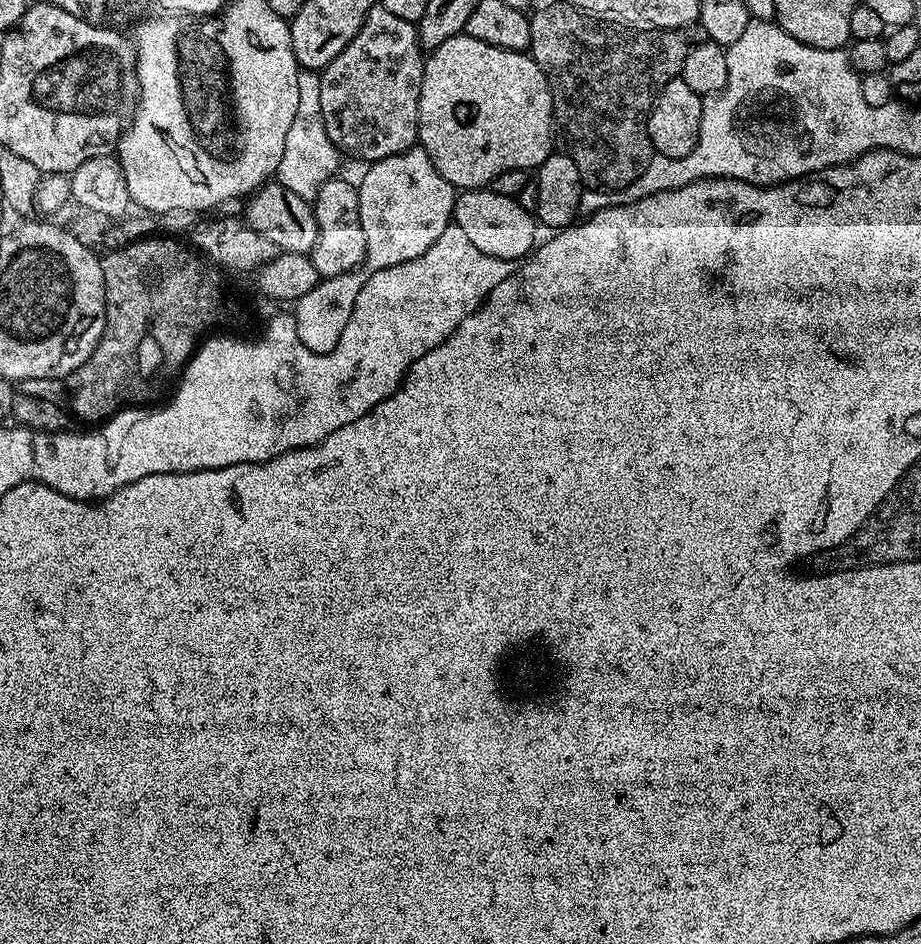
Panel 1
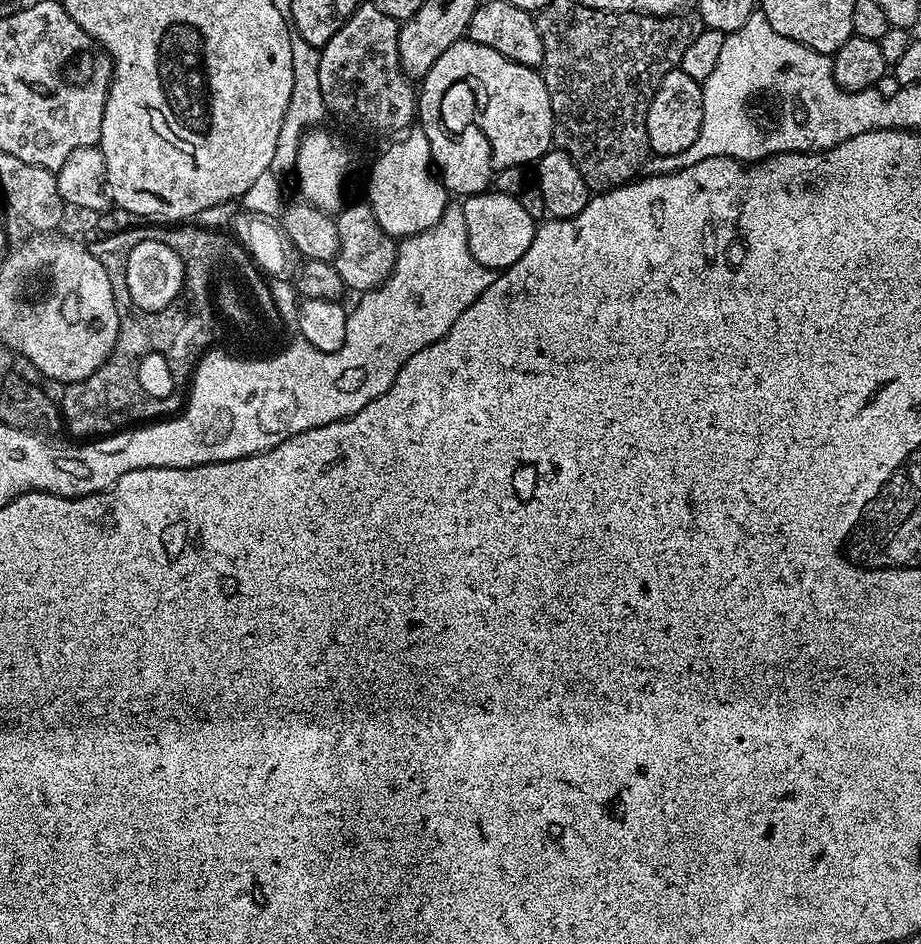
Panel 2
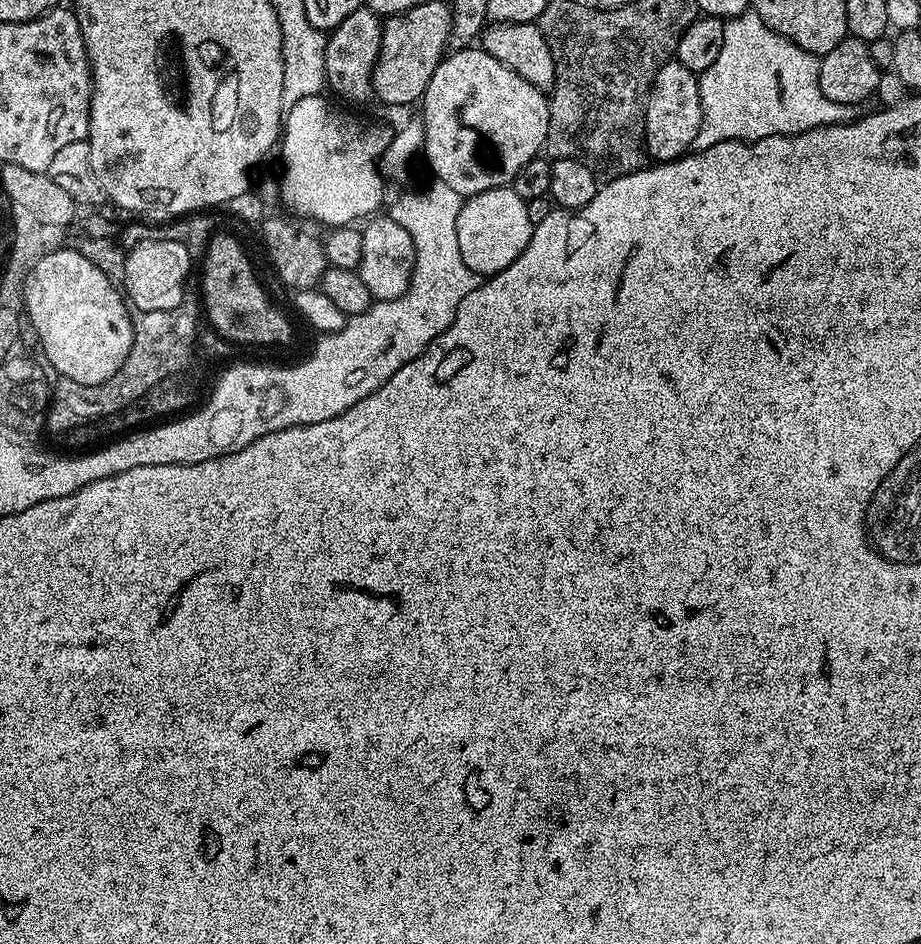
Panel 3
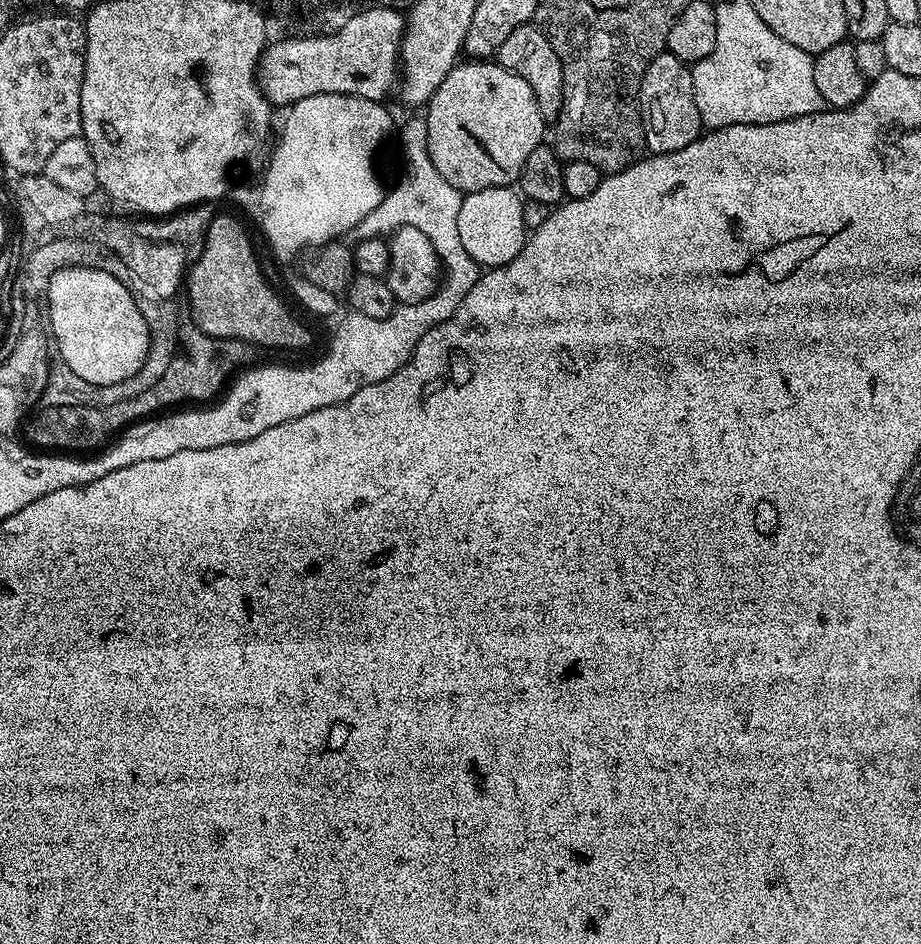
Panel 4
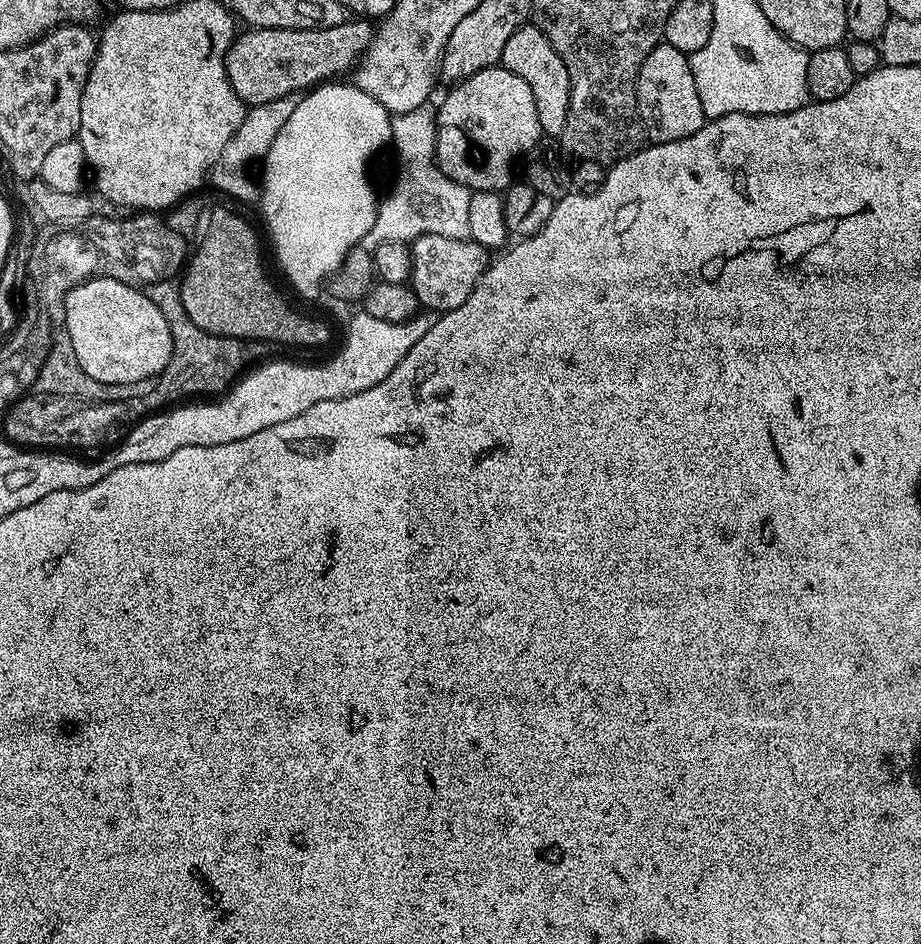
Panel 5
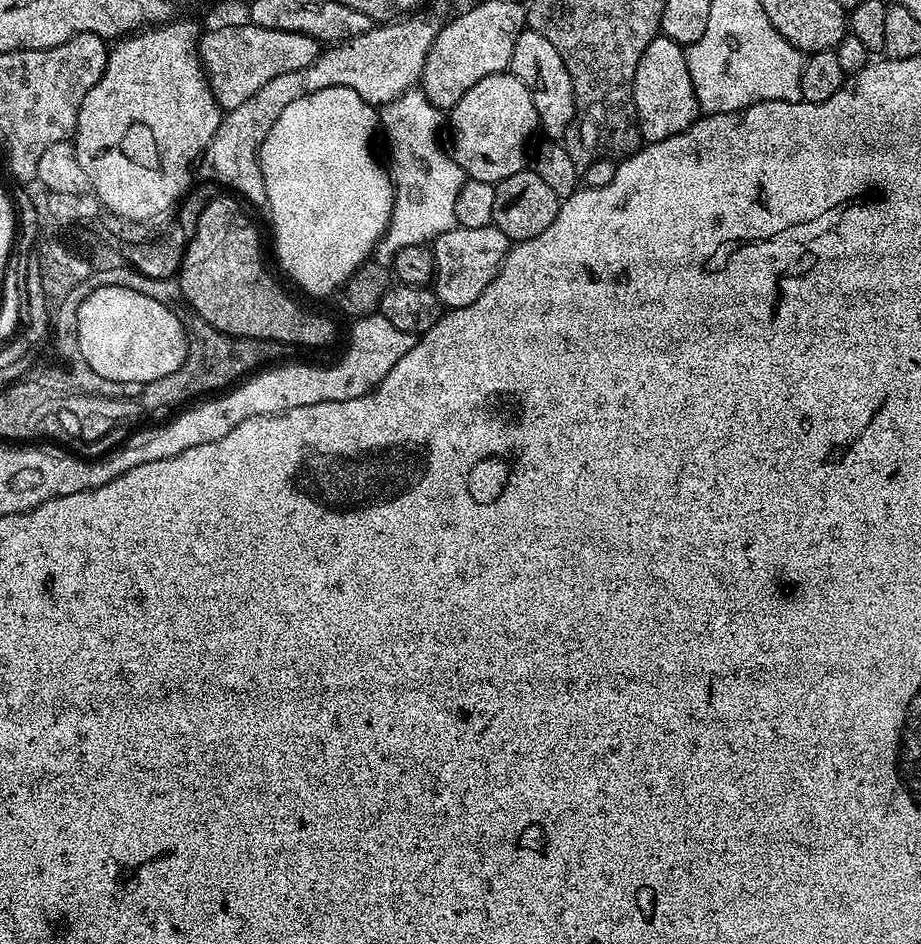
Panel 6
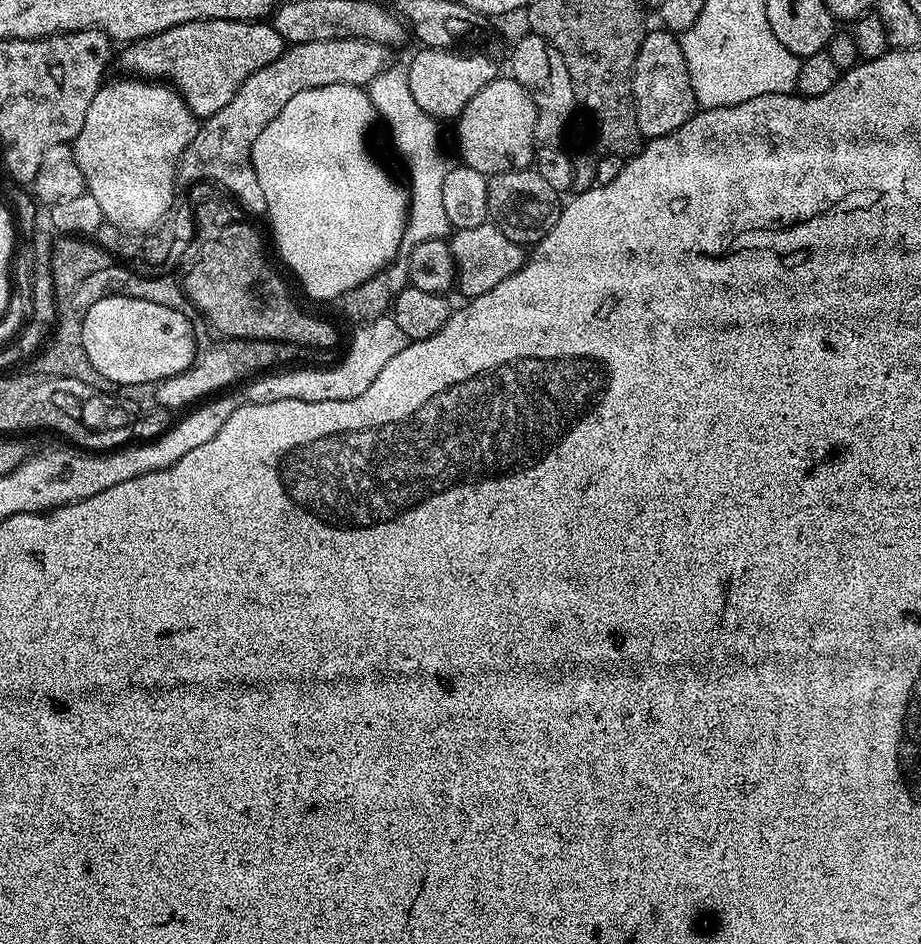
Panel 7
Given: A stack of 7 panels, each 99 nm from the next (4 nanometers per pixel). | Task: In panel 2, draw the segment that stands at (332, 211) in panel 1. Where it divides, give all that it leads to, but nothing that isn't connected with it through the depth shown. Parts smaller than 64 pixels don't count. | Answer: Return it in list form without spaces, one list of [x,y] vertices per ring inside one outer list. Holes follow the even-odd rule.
[[[367,203],[350,204],[341,207],[335,217],[340,250],[336,253],[334,263],[345,289],[352,291],[353,288],[356,294],[363,294],[377,288],[392,273],[392,267],[396,265],[398,244],[393,237],[387,236],[380,229],[376,220],[373,220],[371,207]]]

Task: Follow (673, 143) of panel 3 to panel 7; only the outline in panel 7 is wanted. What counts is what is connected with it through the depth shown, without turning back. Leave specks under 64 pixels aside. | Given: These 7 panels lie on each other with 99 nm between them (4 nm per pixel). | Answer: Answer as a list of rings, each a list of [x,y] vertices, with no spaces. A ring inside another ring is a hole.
[[[667,30],[659,31],[649,31],[645,35],[632,71],[632,101],[636,107],[636,124],[644,138],[665,136],[678,130],[698,108],[679,39]]]

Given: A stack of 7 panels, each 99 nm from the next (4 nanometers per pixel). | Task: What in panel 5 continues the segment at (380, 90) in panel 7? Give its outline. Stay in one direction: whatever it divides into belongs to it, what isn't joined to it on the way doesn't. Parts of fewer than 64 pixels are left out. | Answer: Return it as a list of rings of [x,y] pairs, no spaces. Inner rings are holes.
[[[425,106],[392,116],[390,149],[396,155],[396,173],[388,197],[379,201],[374,226],[363,235],[359,247],[373,252],[382,242],[410,244],[420,235],[442,234],[442,238],[467,240],[470,237],[471,188],[454,182],[440,172],[436,162],[436,114]]]

